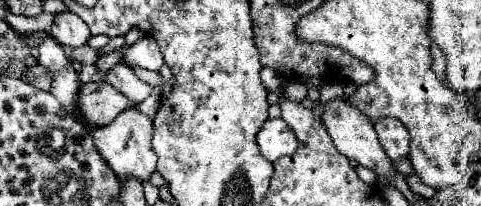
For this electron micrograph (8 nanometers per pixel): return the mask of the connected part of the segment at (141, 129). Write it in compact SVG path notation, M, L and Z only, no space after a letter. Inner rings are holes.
M130 108L130 110L120 112L118 118L112 120L112 124L106 124L104 128L90 128L88 132L94 138L96 150L112 166L116 176L120 176L122 180L136 178L142 184L150 180L150 176L156 170L156 152L152 150L152 144L150 144L152 142L152 120L146 114L142 114L136 108Z

